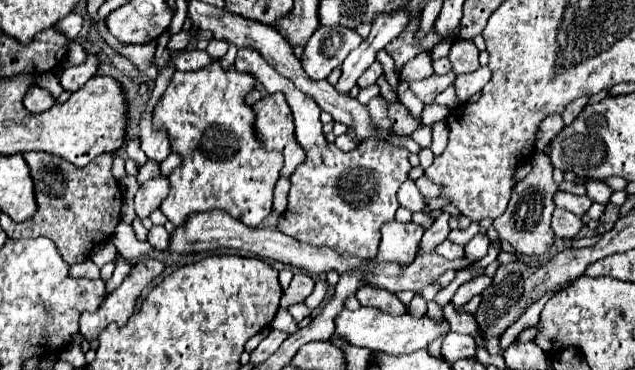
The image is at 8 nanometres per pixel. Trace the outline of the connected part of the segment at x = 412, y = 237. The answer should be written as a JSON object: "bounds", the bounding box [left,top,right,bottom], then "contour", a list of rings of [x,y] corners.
{"bounds":[375,221,423,265],"contour":[[[391,221],[381,227],[381,245],[375,261],[397,261],[407,265],[417,255],[419,239],[423,237],[423,227],[411,223]]]}

